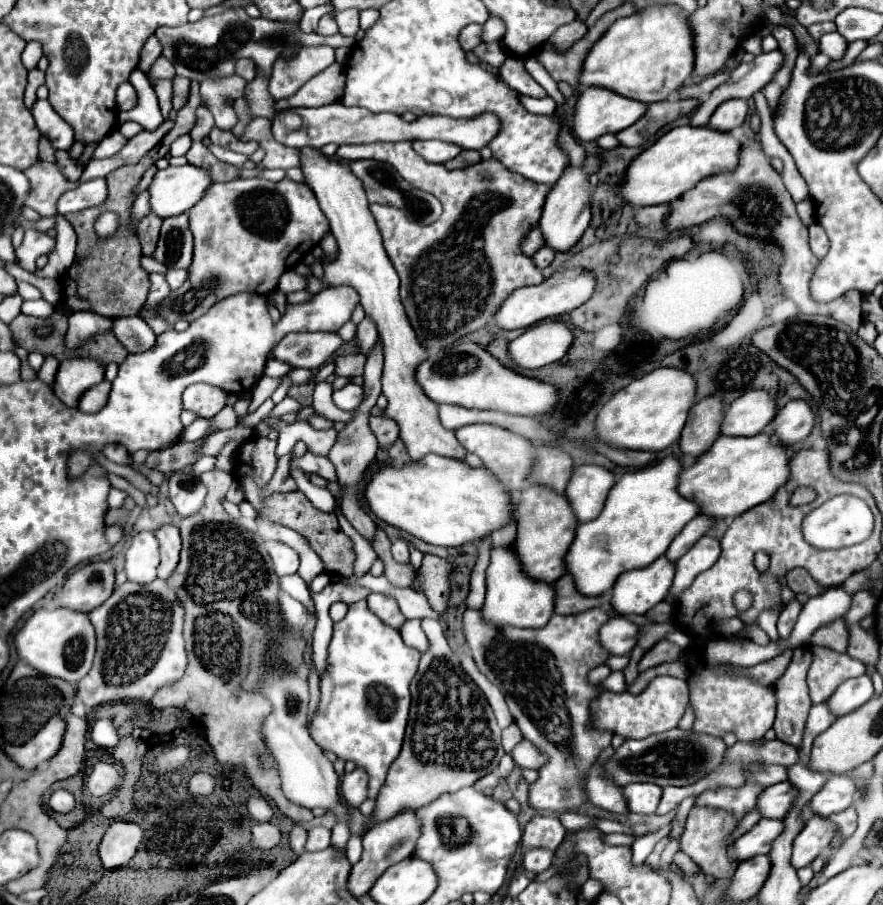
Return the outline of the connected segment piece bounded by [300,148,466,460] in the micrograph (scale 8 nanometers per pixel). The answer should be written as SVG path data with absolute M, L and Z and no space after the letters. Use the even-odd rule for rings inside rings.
M302 148L300 150L302 160L302 172L306 176L306 184L316 194L322 212L326 214L330 222L330 230L338 242L340 254L338 258L326 266L324 282L314 276L306 276L306 292L318 294L326 286L334 284L348 284L358 290L360 304L370 316L378 328L380 340L384 344L384 374L382 374L382 394L388 398L388 408L384 416L394 418L400 426L400 438L406 444L406 450L412 460L420 460L426 454L440 454L454 460L464 460L466 450L456 440L452 430L446 430L440 424L436 402L432 402L422 388L418 386L414 378L416 366L428 358L428 350L418 344L418 336L414 336L414 330L410 328L408 316L402 308L402 300L398 296L398 274L394 272L394 266L390 264L390 258L386 256L386 250L382 248L382 236L378 232L378 226L374 224L374 216L370 216L368 200L362 190L362 182L350 172L350 166L330 162L326 156L320 154L320 150L314 148Z

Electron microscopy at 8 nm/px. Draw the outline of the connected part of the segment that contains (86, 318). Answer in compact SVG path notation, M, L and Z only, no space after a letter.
M74 312L68 318L68 336L66 336L66 344L70 348L78 346L82 340L86 340L88 336L96 334L96 332L104 332L112 328L112 320L106 316L100 316L96 312Z

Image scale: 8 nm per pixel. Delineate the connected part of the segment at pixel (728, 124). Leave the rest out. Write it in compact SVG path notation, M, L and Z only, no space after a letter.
M728 100L726 104L720 104L716 112L712 114L708 126L714 126L718 132L732 132L738 128L748 114L748 102L746 100Z

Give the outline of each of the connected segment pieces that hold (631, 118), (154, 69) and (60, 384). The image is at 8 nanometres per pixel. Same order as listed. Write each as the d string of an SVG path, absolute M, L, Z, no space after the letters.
M586 88L584 92L578 94L576 104L574 104L574 112L572 112L572 132L574 132L574 136L578 140L590 142L590 140L596 140L602 134L616 134L616 132L628 128L644 112L646 112L646 104L642 104L638 100L624 98L624 96L614 94L614 92L608 92L604 88Z
M160 56L160 58L150 66L150 70L146 72L146 76L148 76L150 84L152 84L152 82L156 82L156 80L172 80L172 78L174 78L174 74L176 74L176 72L174 72L172 62L170 62L170 60L166 60L164 56Z
M66 358L60 362L52 382L54 394L66 404L76 406L84 390L104 380L104 364L96 358Z

